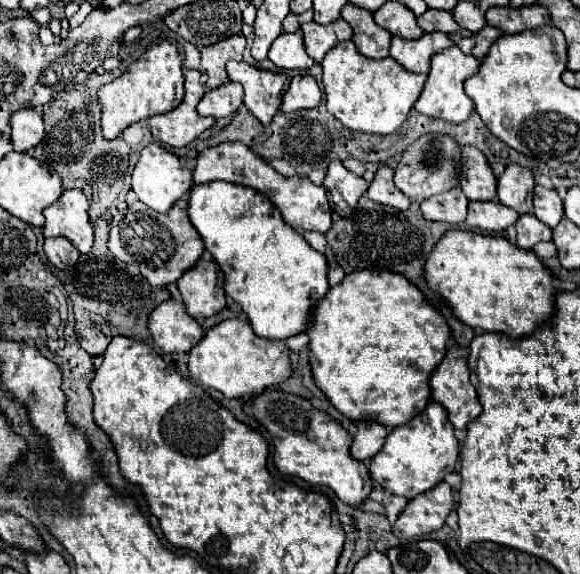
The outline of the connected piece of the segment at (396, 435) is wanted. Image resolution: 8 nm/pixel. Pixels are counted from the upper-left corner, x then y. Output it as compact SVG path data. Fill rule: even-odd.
M429 402L427 408L409 424L393 428L383 448L373 456L369 464L369 474L371 480L375 480L389 494L411 500L417 494L427 492L429 488L439 484L445 474L453 472L457 458L459 442L453 436L453 424L449 422L447 412L437 402Z

